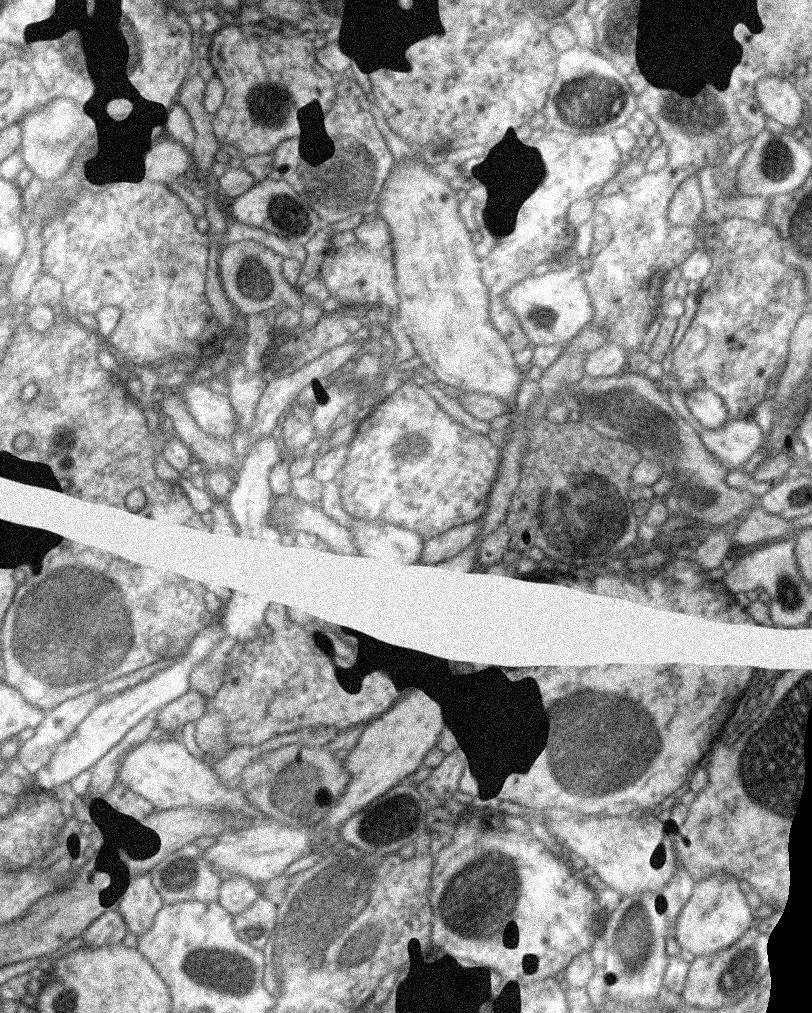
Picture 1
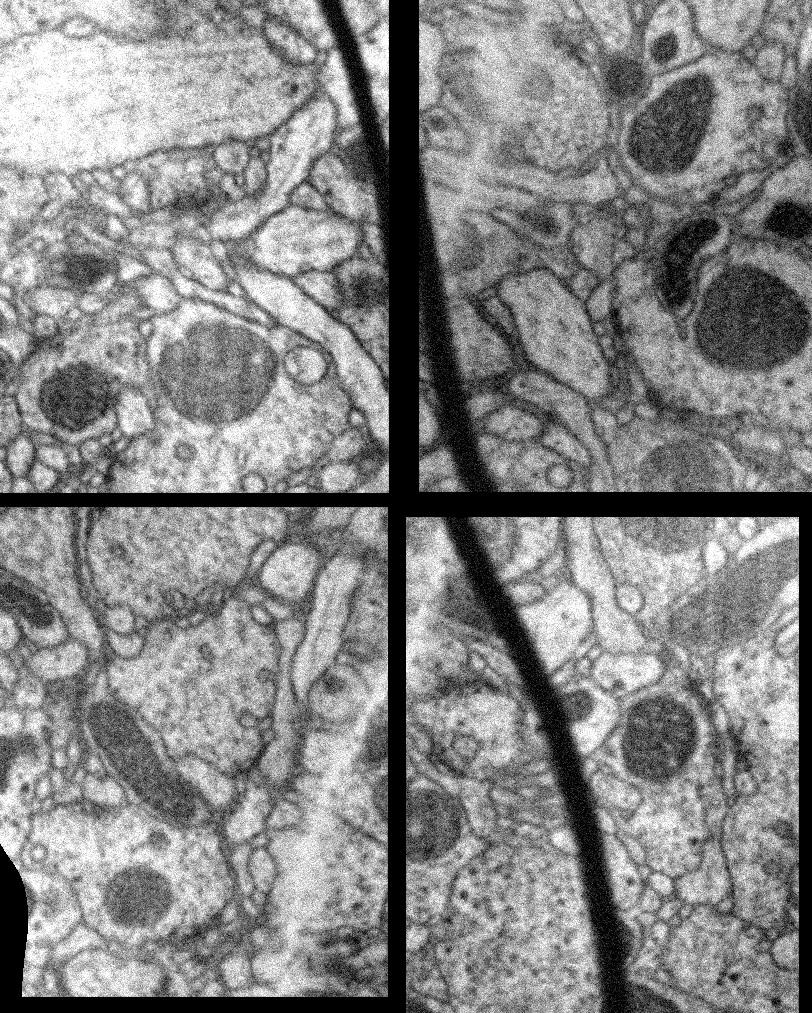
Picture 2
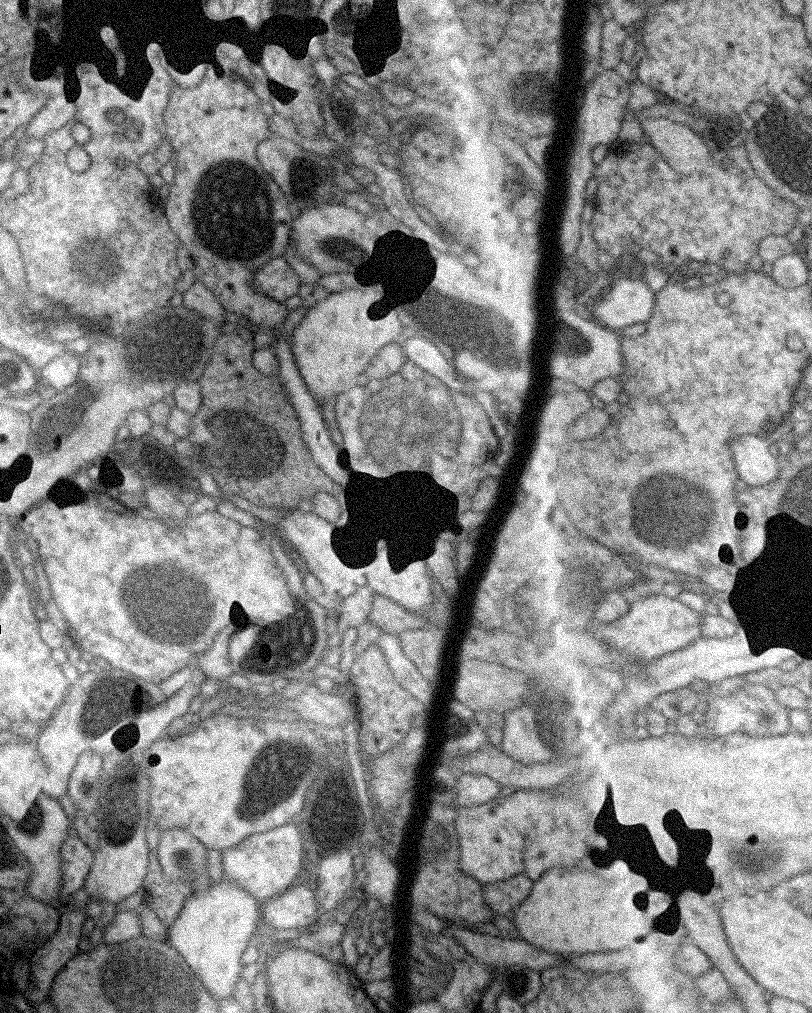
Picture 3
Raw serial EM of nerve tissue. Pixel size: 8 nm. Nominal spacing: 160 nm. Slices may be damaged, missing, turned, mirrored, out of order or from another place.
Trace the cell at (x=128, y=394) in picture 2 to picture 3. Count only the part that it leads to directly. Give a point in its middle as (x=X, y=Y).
(x=754, y=464)

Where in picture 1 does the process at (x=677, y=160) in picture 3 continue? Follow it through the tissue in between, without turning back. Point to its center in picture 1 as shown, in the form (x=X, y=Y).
(x=170, y=158)

